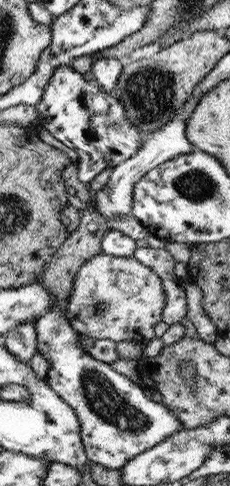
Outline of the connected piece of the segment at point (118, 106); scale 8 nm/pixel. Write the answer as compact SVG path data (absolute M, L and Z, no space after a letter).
M62 64L56 67L51 81L47 83L47 89L44 90L43 98L35 106L40 119L38 126L48 129L58 141L74 149L78 154L78 178L86 185L104 171L114 169L124 160L132 158L143 146L144 136L139 133L138 125L134 125L127 119L127 110L121 101L105 93L94 82L88 82L81 73L74 71L71 65Z

